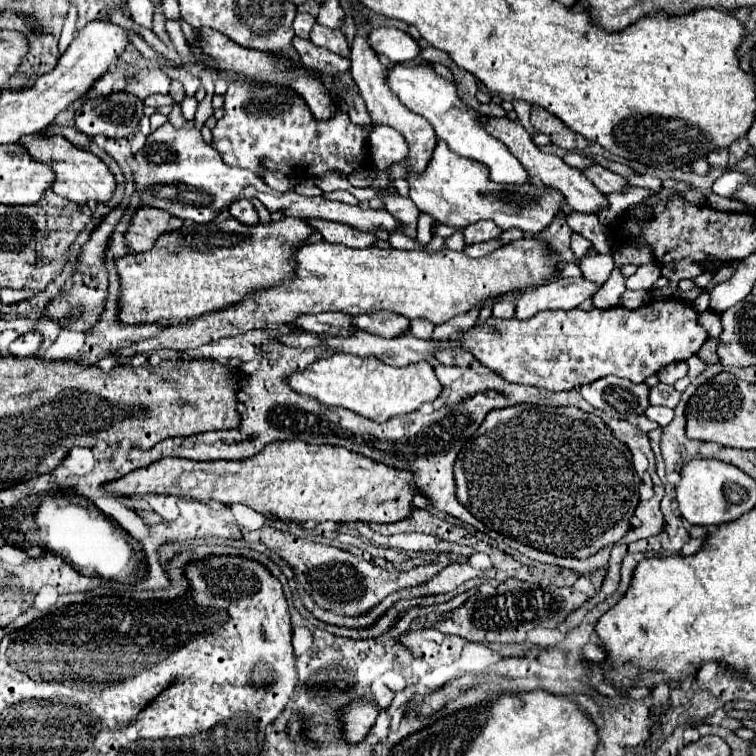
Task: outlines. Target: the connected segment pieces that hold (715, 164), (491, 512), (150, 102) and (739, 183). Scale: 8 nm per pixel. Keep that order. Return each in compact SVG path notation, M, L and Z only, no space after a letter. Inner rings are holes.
M718 150L718 152L710 154L706 160L708 160L710 168L720 168L720 170L726 170L726 166L728 166L728 150Z
M518 404L518 406L512 406L512 408L502 408L502 410L492 410L486 418L484 418L484 422L482 422L482 426L474 432L474 436L466 442L466 446L462 448L462 452L458 454L458 460L456 460L456 464L454 464L454 476L456 476L456 494L458 494L458 500L462 500L462 506L466 506L468 510L470 510L470 514L474 514L478 520L482 520L490 530L498 530L500 534L504 534L504 536L510 536L510 538L534 538L534 540L530 540L530 544L534 542L536 544L536 548L538 550L544 550L544 552L550 552L550 554L556 554L556 556L572 556L572 558L588 558L590 554L596 554L600 548L604 548L604 546L608 546L608 544L616 544L620 538L624 538L624 534L630 530L630 518L634 516L634 510L636 510L636 506L638 506L638 486L640 486L640 476L636 474L636 470L634 470L634 462L632 462L632 454L630 454L630 450L628 450L628 446L624 446L608 428L606 428L606 424L602 422L602 418L598 418L596 414L588 414L588 412L584 412L584 410L580 410L580 408L574 408L574 406L566 406L566 408L552 408L552 406L534 406L534 404Z
M152 94L152 96L148 96L148 98L144 100L144 104L146 104L146 106L154 106L154 108L162 108L162 106L172 106L174 100L172 100L168 94L166 94L166 96Z
M726 170L712 186L712 190L720 196L726 196L726 198L732 198L744 184L748 184L748 178L742 174L742 172L730 172Z

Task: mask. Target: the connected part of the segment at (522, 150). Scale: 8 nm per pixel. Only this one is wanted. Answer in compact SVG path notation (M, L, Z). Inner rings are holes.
M486 116L484 120L486 124L486 130L490 134L494 134L494 138L498 138L500 142L506 144L506 148L518 158L518 162L526 168L526 172L530 176L536 176L540 182L544 184L550 184L554 186L556 190L560 190L568 202L568 206L576 212L586 212L586 214L598 214L600 210L606 210L610 204L606 200L606 194L602 194L578 168L572 168L568 166L562 158L554 156L554 154L544 154L536 148L536 144L532 142L532 136L524 130L524 126L518 122L518 120L508 120L506 116L504 118L492 118L492 116Z

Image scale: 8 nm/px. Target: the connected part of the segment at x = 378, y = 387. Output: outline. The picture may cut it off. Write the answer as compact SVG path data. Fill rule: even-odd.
M332 354L328 358L320 358L306 370L290 376L288 384L300 394L316 398L326 406L342 406L374 422L386 422L394 416L414 412L420 408L420 404L436 400L444 390L434 374L432 364L426 360L398 368L384 364L376 356L356 354Z

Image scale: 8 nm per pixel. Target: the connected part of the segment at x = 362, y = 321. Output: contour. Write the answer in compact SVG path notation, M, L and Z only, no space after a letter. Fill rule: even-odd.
M378 312L378 314L362 314L354 318L354 324L360 330L366 330L370 334L378 334L382 338L396 338L402 334L410 332L410 320L402 318L398 314L390 314L390 312Z

